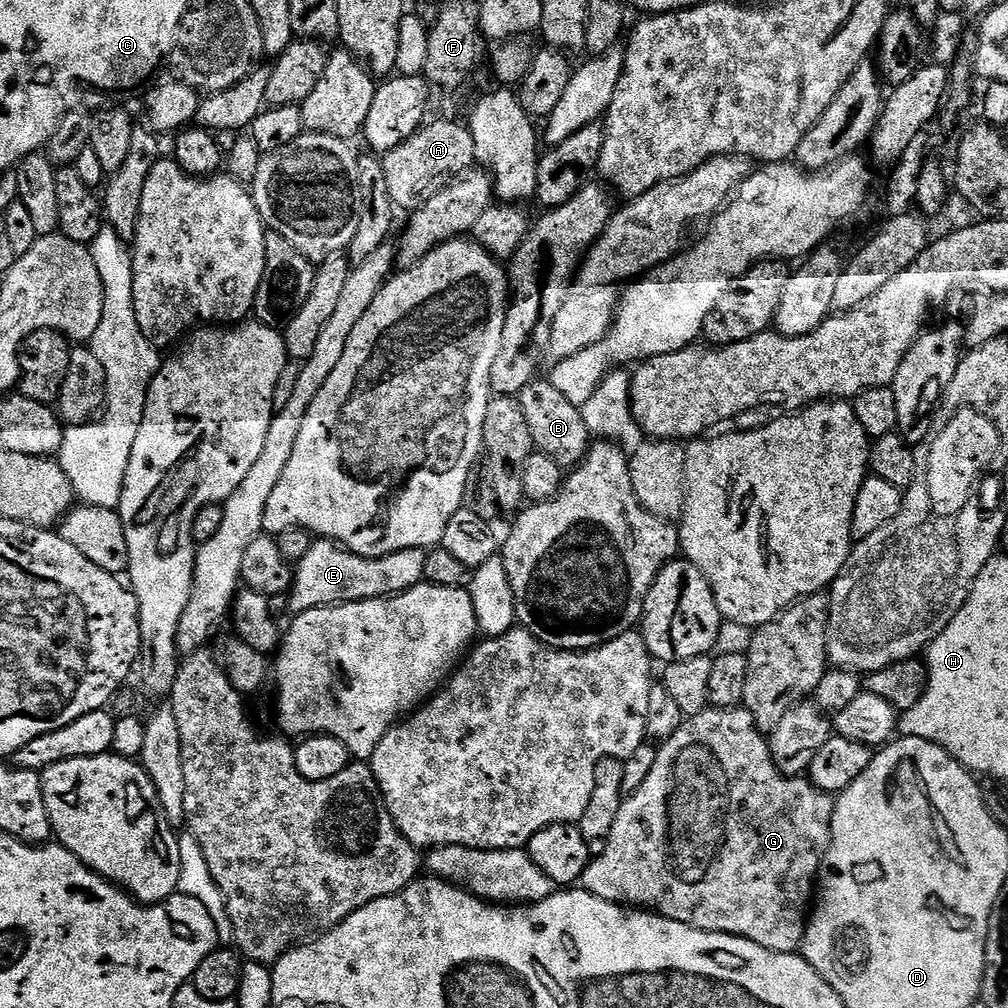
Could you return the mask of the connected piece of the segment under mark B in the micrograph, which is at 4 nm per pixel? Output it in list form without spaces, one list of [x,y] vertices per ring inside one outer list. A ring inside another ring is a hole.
[[[537,378],[527,384],[520,391],[518,399],[522,414],[526,417],[526,426],[530,426],[533,445],[554,458],[554,462],[558,462],[565,470],[571,470],[582,463],[590,447],[590,435],[577,404],[570,402],[570,398],[565,398],[548,378]]]

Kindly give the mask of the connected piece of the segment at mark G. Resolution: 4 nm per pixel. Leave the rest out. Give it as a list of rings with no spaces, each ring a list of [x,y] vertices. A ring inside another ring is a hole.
[[[709,706],[697,716],[687,717],[684,725],[669,740],[659,745],[654,766],[650,774],[646,774],[646,782],[642,782],[638,790],[625,795],[624,803],[618,810],[618,818],[614,818],[614,830],[610,830],[606,850],[602,850],[602,854],[593,856],[588,861],[578,884],[585,892],[608,900],[612,904],[655,912],[658,916],[665,916],[667,920],[682,922],[703,932],[746,938],[766,950],[799,953],[804,943],[804,925],[808,923],[810,901],[814,896],[816,878],[820,874],[820,863],[823,862],[826,850],[830,846],[833,803],[833,797],[829,793],[815,788],[812,781],[804,776],[783,776],[780,773],[768,749],[765,733],[758,730],[754,714],[750,714],[747,708]]]

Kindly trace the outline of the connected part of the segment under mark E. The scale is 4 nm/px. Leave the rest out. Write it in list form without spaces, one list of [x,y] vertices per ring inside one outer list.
[[[313,539],[306,558],[294,566],[292,586],[286,601],[293,613],[319,608],[332,608],[335,604],[357,604],[359,600],[382,600],[409,592],[424,580],[428,552],[423,548],[407,548],[385,556],[359,556],[333,540]]]

